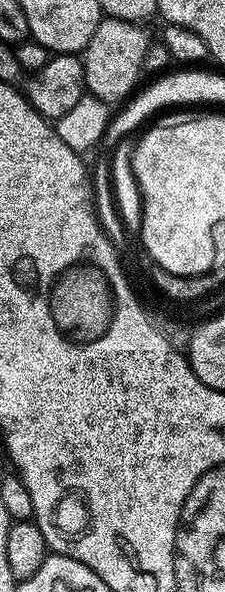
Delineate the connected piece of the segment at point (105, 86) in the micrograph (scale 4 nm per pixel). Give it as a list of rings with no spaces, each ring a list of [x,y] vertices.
[[[101,18],[98,29],[94,29],[94,37],[90,37],[88,46],[82,52],[87,94],[101,103],[120,105],[137,90],[136,82],[142,79],[144,70],[142,57],[146,57],[150,42],[150,36],[144,30],[143,26],[121,19]]]

